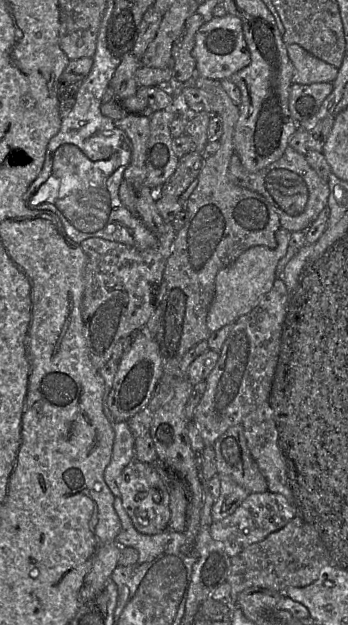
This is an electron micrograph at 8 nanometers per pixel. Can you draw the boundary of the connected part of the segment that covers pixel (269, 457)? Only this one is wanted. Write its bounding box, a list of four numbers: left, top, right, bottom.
[240,401,294,504]

